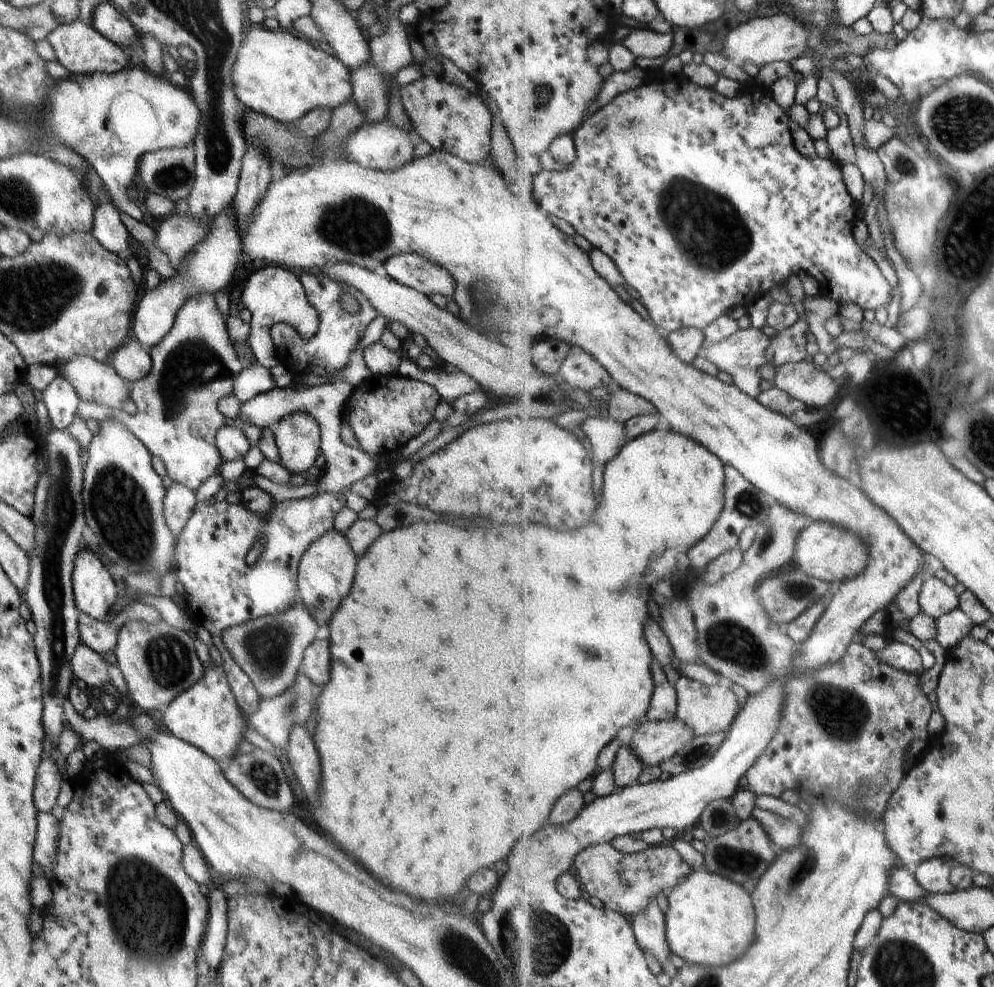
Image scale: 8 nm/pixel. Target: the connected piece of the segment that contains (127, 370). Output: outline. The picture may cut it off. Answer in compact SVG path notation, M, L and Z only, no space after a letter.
M131 338L106 360L111 368L124 380L135 382L150 373L152 367L149 350L146 349L138 340Z

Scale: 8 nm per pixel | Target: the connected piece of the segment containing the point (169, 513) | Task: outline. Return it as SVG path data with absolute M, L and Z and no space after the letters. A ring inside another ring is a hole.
M177 483L170 484L163 499L163 518L176 543L190 520L195 506L194 491Z

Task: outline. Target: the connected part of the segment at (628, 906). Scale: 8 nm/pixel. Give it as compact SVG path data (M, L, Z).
M666 842L652 845L645 852L636 854L619 852L612 843L593 845L578 854L575 866L580 873L582 886L592 897L597 897L603 904L606 904L608 909L613 909L630 920L645 911L658 894L664 892L668 897L674 888L694 871L694 868L682 859L680 852Z

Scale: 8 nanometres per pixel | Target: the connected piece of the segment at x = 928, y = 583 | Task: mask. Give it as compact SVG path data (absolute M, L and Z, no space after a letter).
M927 576L919 594L921 611L936 621L960 608L961 596L946 582Z

